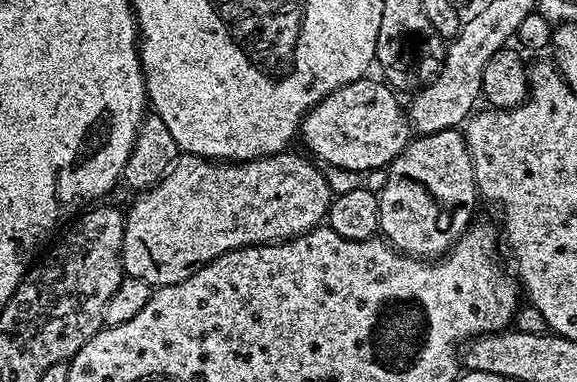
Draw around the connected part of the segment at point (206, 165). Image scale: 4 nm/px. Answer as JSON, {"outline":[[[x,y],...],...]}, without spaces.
{"outline":[[[285,149],[277,155],[264,155],[247,161],[213,161],[203,155],[181,154],[159,183],[139,192],[133,198],[136,200],[132,208],[127,208],[120,254],[125,276],[146,281],[153,289],[178,285],[211,259],[222,257],[234,249],[282,243],[321,226],[327,220],[328,206],[334,198],[330,185],[311,158],[303,159],[290,152]]]}

